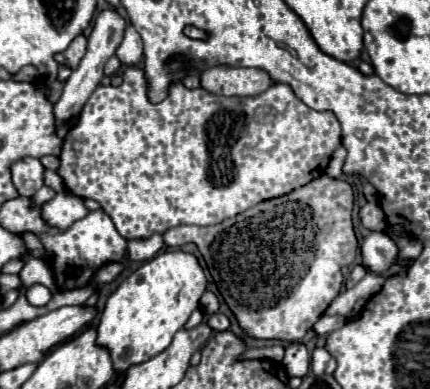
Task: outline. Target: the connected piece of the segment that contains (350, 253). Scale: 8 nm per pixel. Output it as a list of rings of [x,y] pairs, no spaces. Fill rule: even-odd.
[[[320,175],[318,179],[310,181],[300,189],[294,189],[288,195],[262,201],[218,225],[174,227],[164,233],[164,243],[168,247],[194,243],[198,247],[220,295],[224,297],[226,305],[230,307],[230,311],[234,313],[242,331],[248,337],[296,343],[302,341],[302,337],[312,329],[312,325],[324,315],[328,305],[340,293],[344,281],[340,269],[344,265],[354,263],[358,241],[352,227],[352,207],[354,207],[352,187],[342,179]]]

